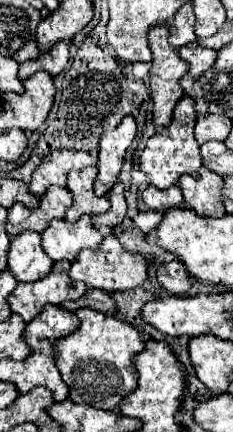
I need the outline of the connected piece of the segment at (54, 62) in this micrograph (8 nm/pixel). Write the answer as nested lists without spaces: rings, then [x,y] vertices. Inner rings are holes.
[[[57,43],[51,47],[49,53],[39,55],[33,61],[25,61],[19,65],[19,79],[27,79],[35,71],[47,71],[51,75],[59,75],[69,59],[69,47],[65,43]]]

